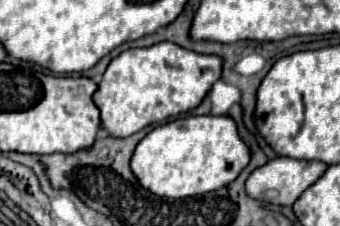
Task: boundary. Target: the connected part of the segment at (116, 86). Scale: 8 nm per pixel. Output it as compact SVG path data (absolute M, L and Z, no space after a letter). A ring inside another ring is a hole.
M170 41L142 49L126 49L114 57L92 95L100 109L100 129L112 137L128 137L152 123L194 109L214 81L220 79L222 59L182 49Z

